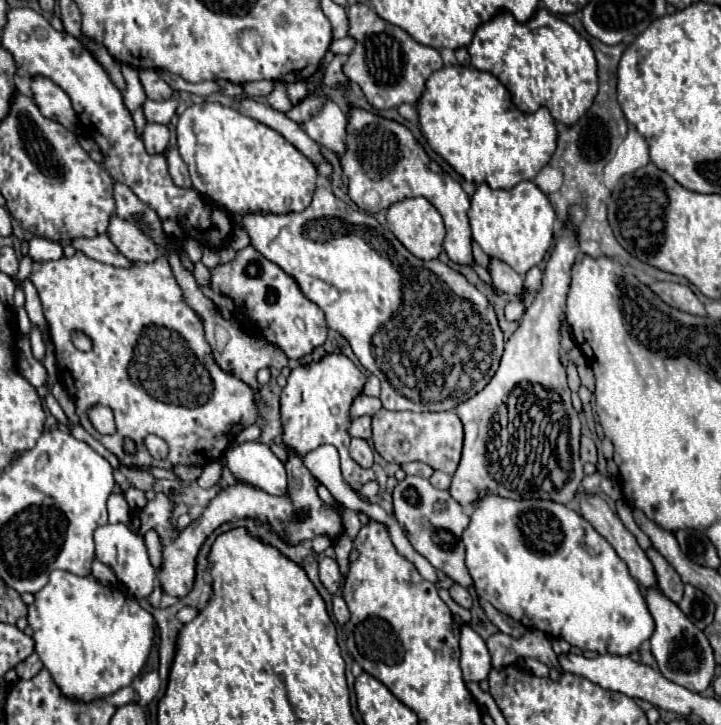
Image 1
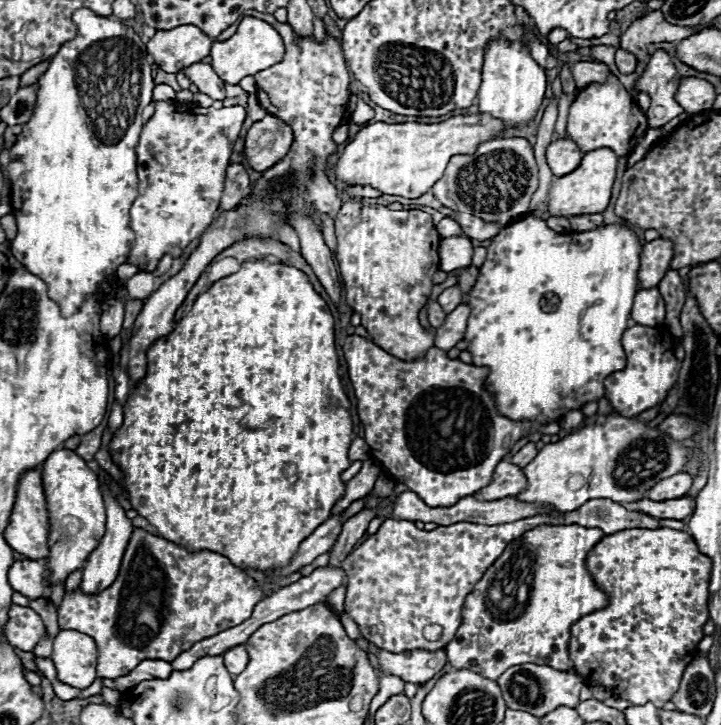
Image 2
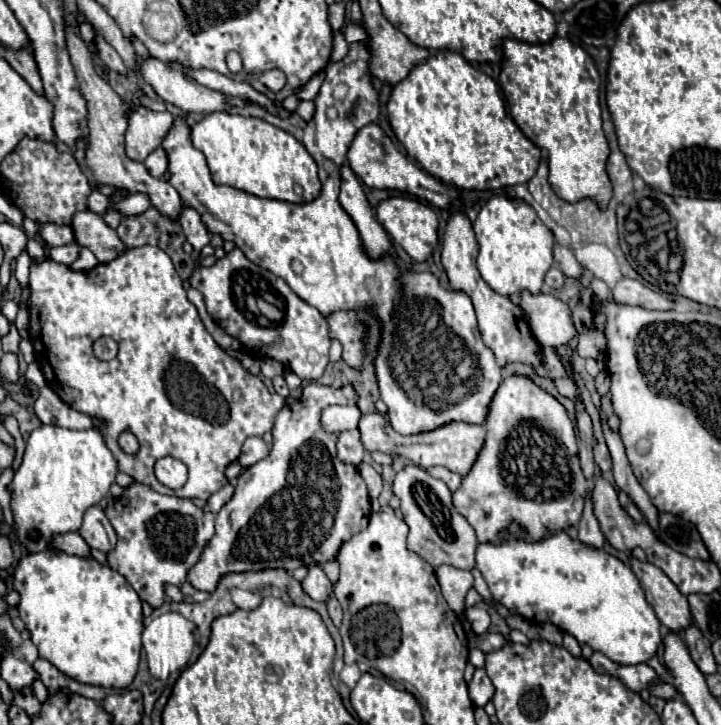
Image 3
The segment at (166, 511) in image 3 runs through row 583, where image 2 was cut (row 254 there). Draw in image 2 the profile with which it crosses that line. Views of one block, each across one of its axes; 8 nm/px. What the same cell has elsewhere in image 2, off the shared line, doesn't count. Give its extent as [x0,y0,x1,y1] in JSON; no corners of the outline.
[128,102,244,272]

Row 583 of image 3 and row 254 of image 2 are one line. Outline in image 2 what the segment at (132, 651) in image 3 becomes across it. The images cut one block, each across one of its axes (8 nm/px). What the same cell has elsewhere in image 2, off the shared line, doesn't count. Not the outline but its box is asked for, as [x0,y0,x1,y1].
[8,8,156,316]

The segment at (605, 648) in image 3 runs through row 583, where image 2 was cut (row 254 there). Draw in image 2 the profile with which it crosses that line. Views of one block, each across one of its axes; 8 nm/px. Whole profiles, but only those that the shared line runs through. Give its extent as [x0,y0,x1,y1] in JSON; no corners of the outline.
[464,216,642,424]

